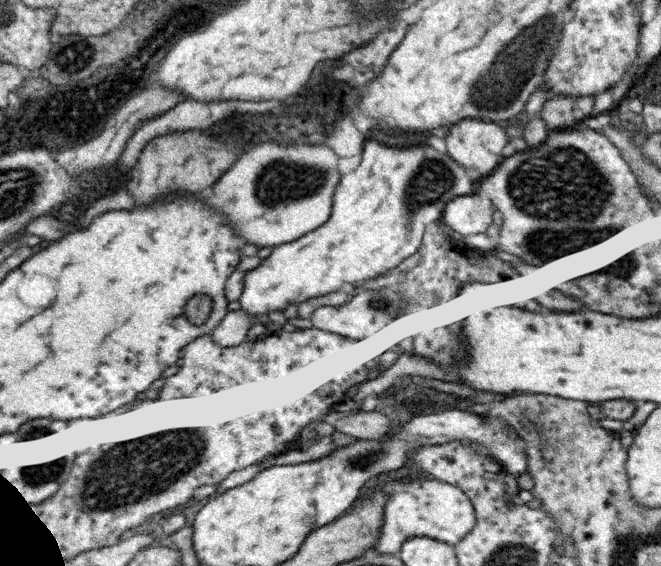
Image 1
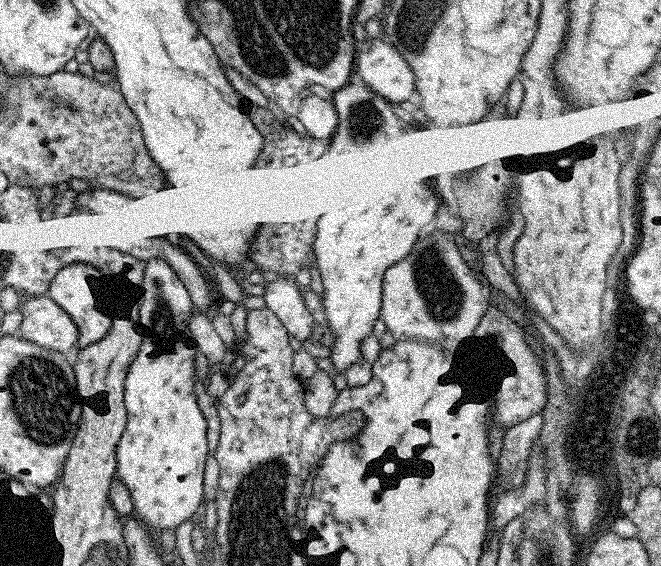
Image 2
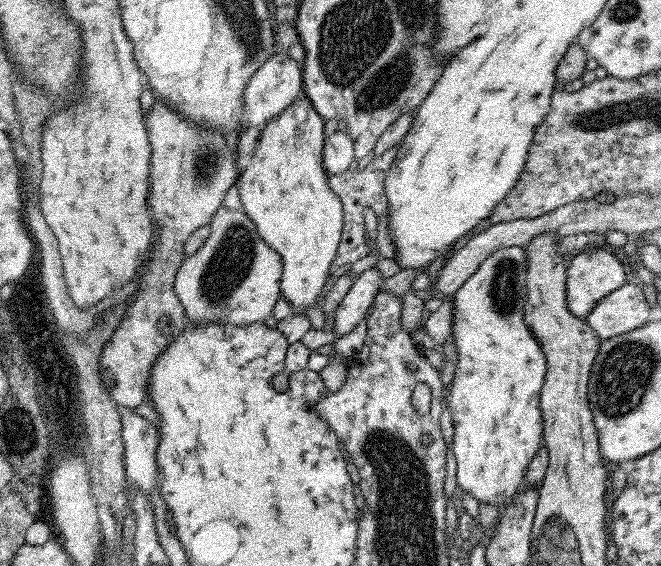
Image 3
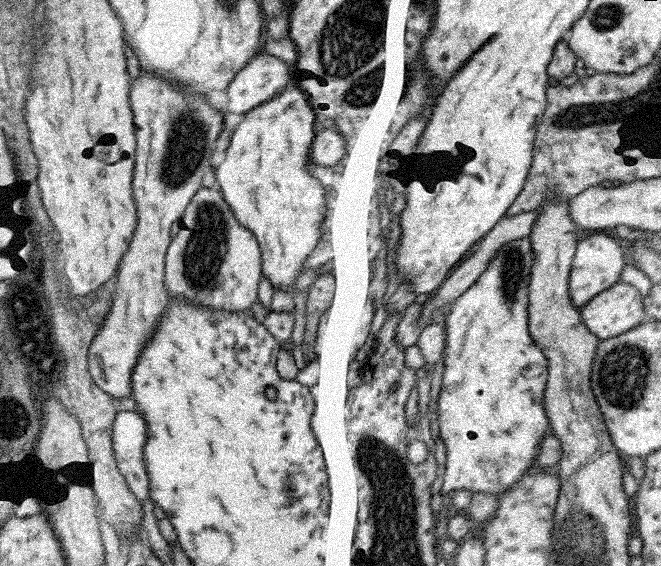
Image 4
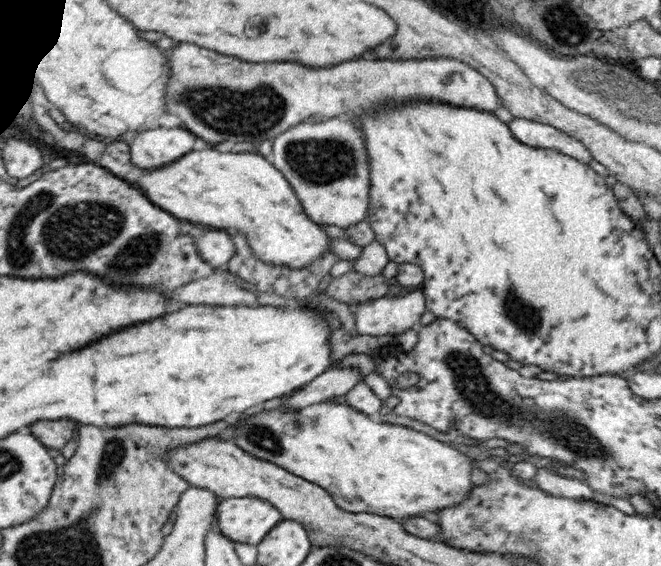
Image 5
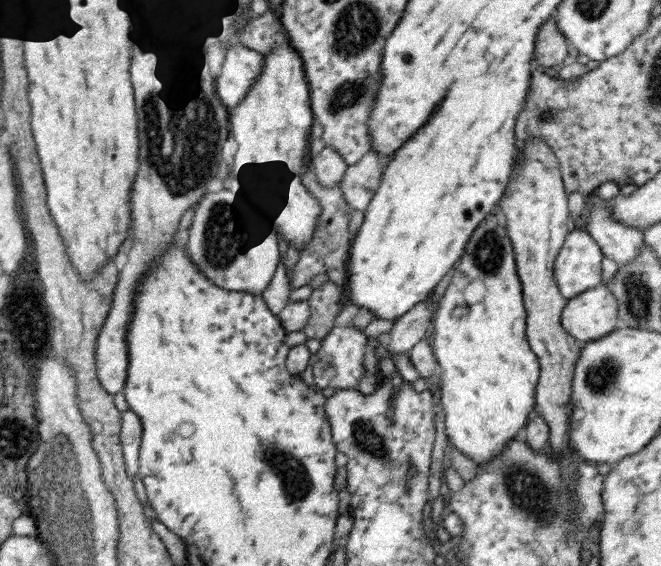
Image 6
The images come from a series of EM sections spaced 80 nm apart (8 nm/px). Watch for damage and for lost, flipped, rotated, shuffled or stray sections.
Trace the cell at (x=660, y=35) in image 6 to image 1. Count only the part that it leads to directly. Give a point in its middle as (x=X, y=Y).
(x=577, y=467)

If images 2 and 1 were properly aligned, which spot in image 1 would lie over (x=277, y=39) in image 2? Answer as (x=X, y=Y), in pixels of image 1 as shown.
(x=552, y=222)

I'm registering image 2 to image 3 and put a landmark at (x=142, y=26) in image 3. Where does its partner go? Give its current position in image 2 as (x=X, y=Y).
(x=522, y=4)

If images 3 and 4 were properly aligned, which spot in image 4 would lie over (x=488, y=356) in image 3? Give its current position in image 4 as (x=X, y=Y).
(x=485, y=364)

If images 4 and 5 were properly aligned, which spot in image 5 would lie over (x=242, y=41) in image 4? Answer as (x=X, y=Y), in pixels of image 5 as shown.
(x=125, y=132)

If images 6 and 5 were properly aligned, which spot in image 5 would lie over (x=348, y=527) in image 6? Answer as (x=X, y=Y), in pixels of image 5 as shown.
(x=551, y=377)

